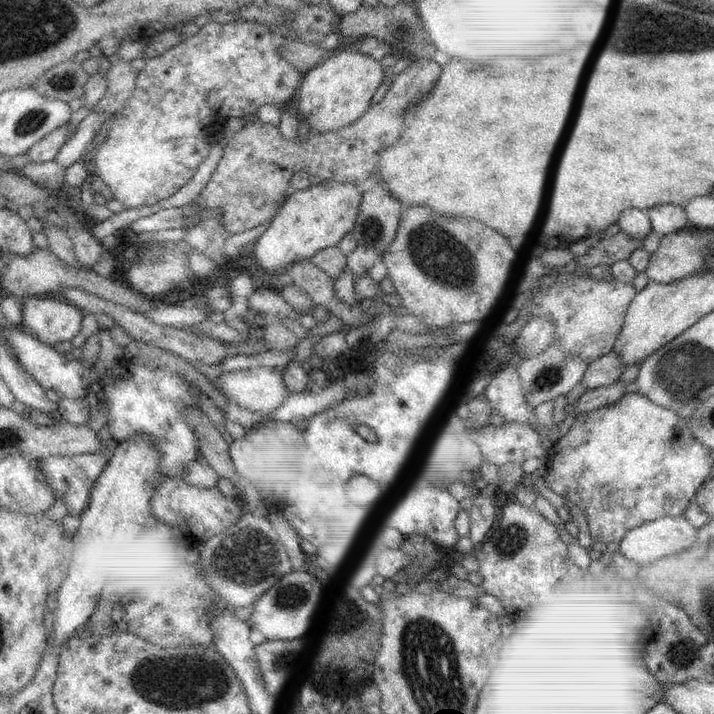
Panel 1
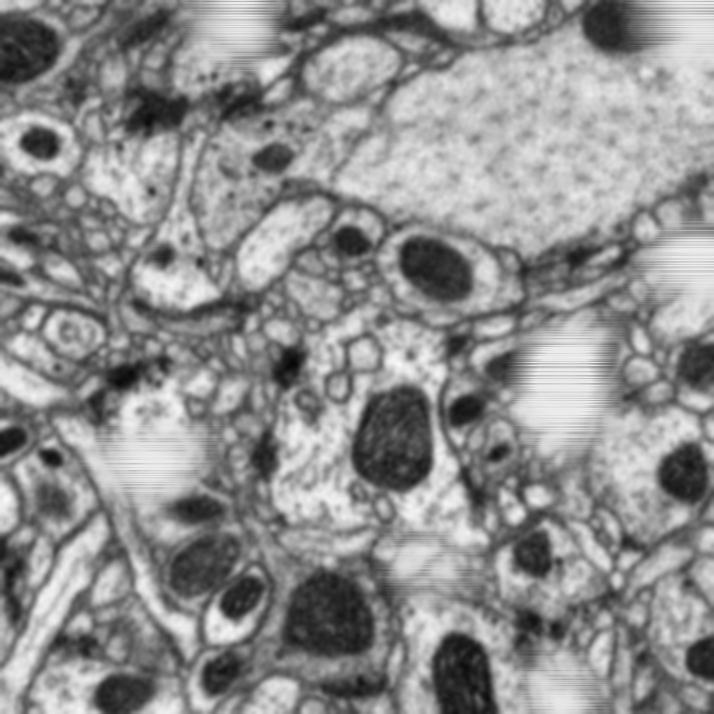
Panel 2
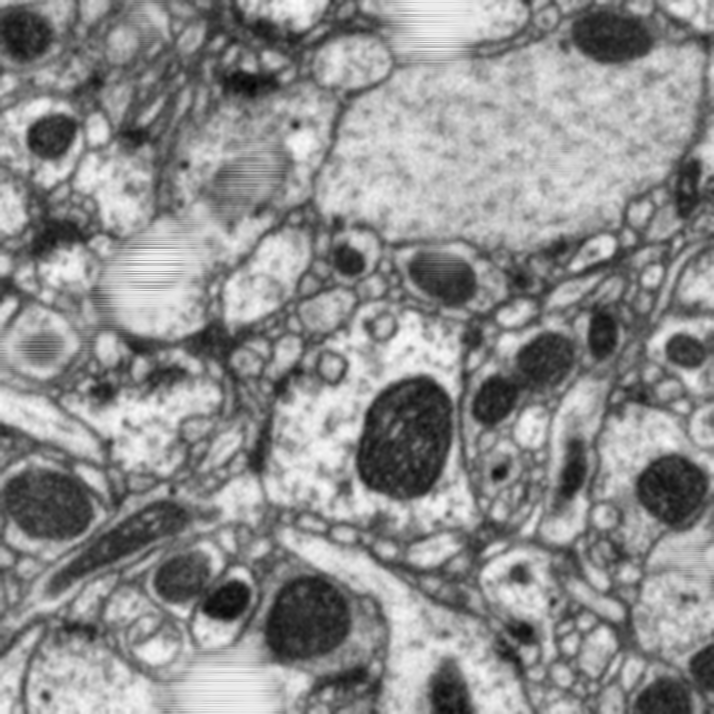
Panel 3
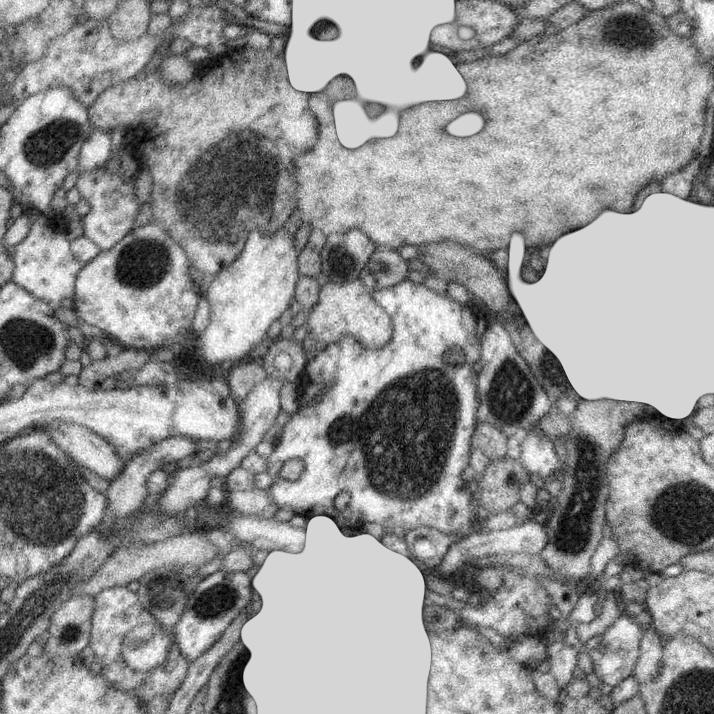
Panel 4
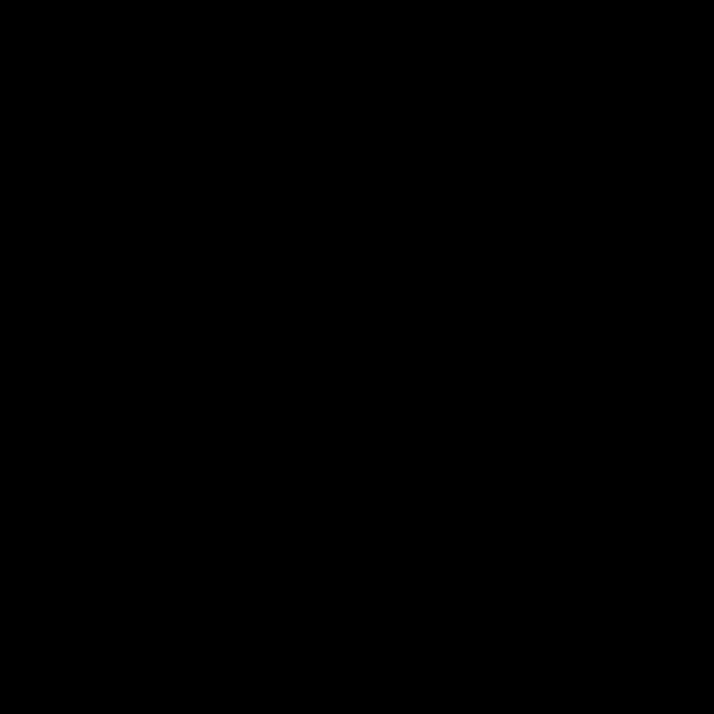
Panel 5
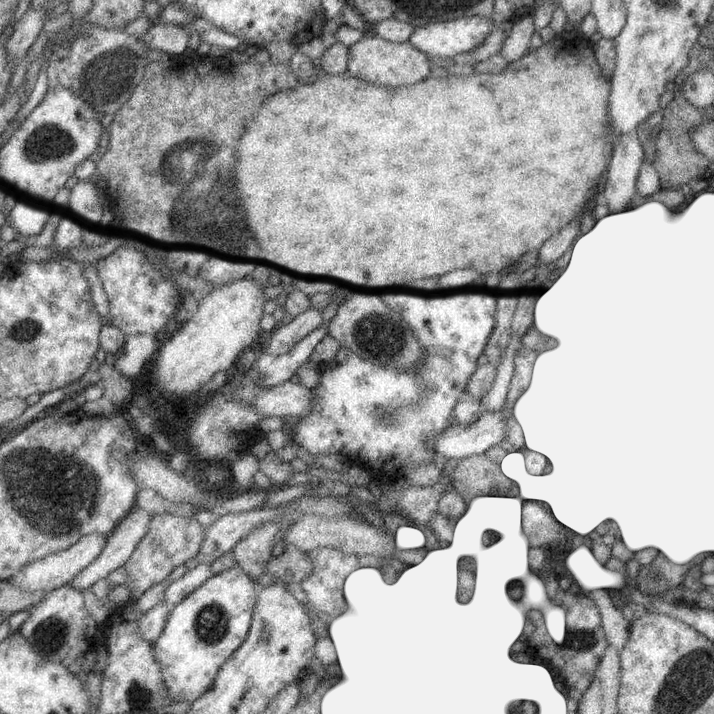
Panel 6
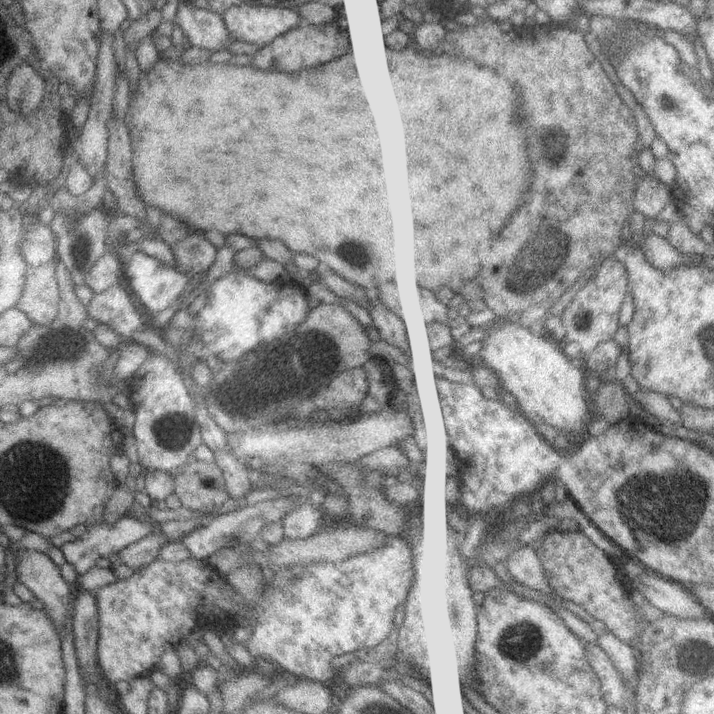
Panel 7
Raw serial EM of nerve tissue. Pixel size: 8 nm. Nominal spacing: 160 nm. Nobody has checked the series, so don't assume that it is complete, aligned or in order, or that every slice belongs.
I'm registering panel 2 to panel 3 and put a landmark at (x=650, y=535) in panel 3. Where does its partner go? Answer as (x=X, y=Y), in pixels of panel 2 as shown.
(x=656, y=529)

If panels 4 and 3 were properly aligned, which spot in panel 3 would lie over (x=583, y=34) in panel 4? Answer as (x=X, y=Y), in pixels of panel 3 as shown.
(x=563, y=38)

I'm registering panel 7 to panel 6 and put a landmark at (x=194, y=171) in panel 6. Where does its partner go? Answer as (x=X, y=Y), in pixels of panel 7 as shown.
(x=536, y=148)

